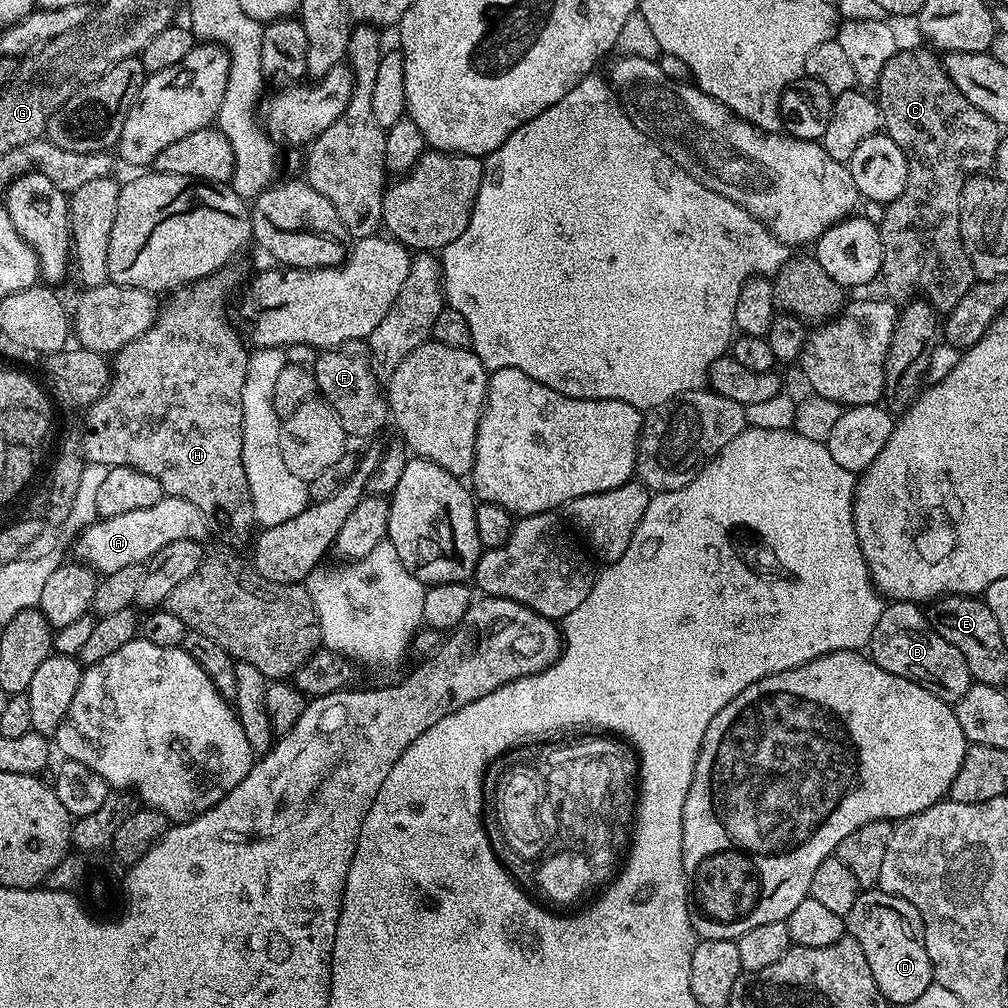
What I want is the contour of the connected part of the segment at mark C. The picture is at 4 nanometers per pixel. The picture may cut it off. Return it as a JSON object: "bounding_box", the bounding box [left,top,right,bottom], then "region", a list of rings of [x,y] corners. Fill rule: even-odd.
{"bounding_box":[874,48,1002,314],"region":[[[904,48],[894,53],[882,68],[880,80],[874,87],[874,96],[880,105],[883,131],[891,140],[898,142],[908,163],[906,190],[898,194],[894,202],[886,205],[883,209],[884,217],[879,217],[878,220],[884,255],[882,281],[884,280],[884,288],[888,291],[885,292],[887,299],[908,302],[919,294],[937,313],[947,314],[978,280],[962,242],[962,190],[971,176],[979,176],[991,169],[994,154],[998,154],[1002,128],[994,122],[994,118],[982,114],[978,106],[970,106],[970,102],[962,98],[958,86],[950,82],[941,57],[935,51],[924,48]]]}

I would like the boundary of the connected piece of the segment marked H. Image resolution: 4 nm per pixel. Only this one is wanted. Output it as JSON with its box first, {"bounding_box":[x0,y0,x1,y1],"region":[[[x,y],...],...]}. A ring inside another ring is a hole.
{"bounding_box":[82,270,256,540],"region":[[[221,270],[213,276],[206,276],[194,284],[179,289],[171,297],[171,299],[173,298],[172,302],[166,308],[159,309],[157,318],[150,328],[138,338],[134,338],[134,342],[122,346],[119,352],[115,353],[114,359],[111,361],[112,381],[108,383],[107,390],[93,404],[87,405],[88,417],[86,414],[82,423],[85,461],[105,464],[108,469],[130,466],[134,470],[142,470],[142,474],[150,474],[150,478],[158,478],[158,482],[164,487],[167,495],[186,498],[186,502],[194,502],[194,506],[198,506],[198,510],[209,525],[216,527],[217,524],[232,540],[244,540],[248,535],[250,535],[249,537],[253,535],[252,528],[254,529],[256,524],[256,515],[242,458],[242,438],[244,437],[242,382],[246,382],[246,366],[250,352],[241,333],[234,327],[230,316],[224,313],[224,299],[227,298],[228,291],[235,284],[236,276],[232,270]]]}

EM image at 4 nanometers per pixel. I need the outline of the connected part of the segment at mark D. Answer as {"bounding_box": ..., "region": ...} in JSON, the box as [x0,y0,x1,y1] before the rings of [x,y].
{"bounding_box":[846,890,934,1006],"region":[[[879,890],[861,891],[860,897],[848,911],[846,932],[854,937],[858,946],[862,946],[862,954],[866,954],[866,962],[870,965],[870,974],[874,974],[874,982],[878,982],[878,990],[889,1005],[903,1006],[906,1002],[914,1002],[914,998],[920,997],[934,983],[930,954],[926,954],[924,923],[918,910],[910,906],[906,898]]]}

